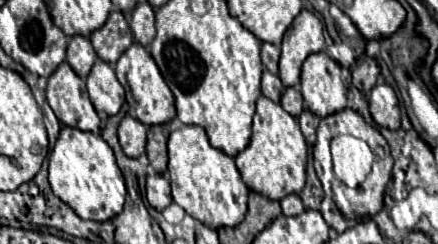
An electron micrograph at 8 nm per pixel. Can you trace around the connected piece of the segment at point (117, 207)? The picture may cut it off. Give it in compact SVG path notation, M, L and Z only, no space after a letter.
M61 126L57 142L49 154L49 184L57 198L87 220L113 218L123 210L127 194L121 170L115 164L109 144L93 132L83 132L71 126Z

